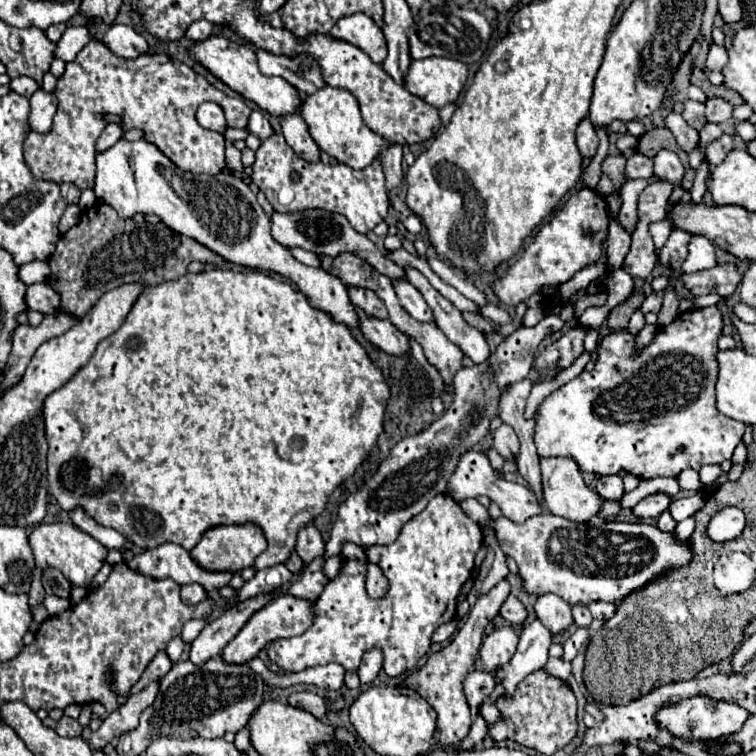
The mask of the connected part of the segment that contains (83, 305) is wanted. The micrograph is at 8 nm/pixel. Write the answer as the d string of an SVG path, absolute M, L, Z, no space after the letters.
M99 203L87 209L81 221L59 239L49 259L49 285L61 295L61 311L83 317L103 293L125 283L143 283L143 287L151 287L155 283L179 279L187 273L191 261L225 267L225 261L217 253L191 237L171 231L165 223L143 223L137 229L133 219L121 219L113 207Z

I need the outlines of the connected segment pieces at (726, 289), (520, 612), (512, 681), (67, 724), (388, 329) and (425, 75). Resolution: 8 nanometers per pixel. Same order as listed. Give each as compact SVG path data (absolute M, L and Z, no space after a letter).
M717 263L715 267L705 271L683 273L681 281L691 295L717 293L721 297L731 297L741 283L741 273L733 263Z
M509 595L509 597L505 599L505 603L501 605L499 615L501 615L503 619L511 621L511 623L523 625L525 619L527 619L527 609L525 609L525 605L523 605L515 595Z
M539 619L525 625L513 659L495 673L495 679L505 685L507 695L511 695L511 691L515 691L515 687L529 673L541 669L547 663L547 657L549 657L547 651L549 651L551 639L553 635L547 631L547 627L543 627Z
M61 717L59 721L57 721L57 735L61 735L61 737L81 737L81 731L83 731L83 727L77 723L77 719L71 719L71 717Z
M355 307L355 313L359 319L359 329L367 341L393 355L401 355L409 349L407 337L389 319L375 319L359 307Z
M427 57L411 61L407 69L405 89L429 105L441 109L457 101L459 93L467 83L469 71L467 65L447 57Z

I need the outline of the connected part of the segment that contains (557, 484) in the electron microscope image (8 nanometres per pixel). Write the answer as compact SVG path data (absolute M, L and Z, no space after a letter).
M541 459L541 487L543 487L543 505L547 507L547 511L551 511L553 515L561 515L565 519L583 523L589 521L591 517L595 517L601 509L603 499L593 493L585 481L583 475L579 471L579 465L575 463L575 459Z

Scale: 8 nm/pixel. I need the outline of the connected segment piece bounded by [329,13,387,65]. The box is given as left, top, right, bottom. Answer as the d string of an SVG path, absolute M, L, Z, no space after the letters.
M355 13L355 15L339 19L329 35L333 39L347 41L347 43L359 47L377 65L383 63L383 59L387 57L387 43L385 43L383 31L365 13Z

